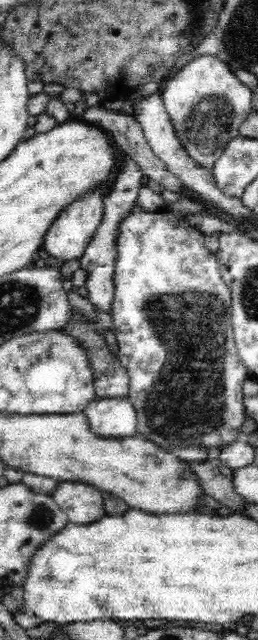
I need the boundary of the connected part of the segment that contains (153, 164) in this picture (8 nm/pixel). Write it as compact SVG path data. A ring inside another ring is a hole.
M87 107L83 112L82 120L88 124L101 126L105 131L109 130L109 132L113 134L113 140L115 140L115 144L117 144L116 146L134 159L134 161L139 165L139 170L142 171L142 174L159 183L159 187L163 190L171 190L171 192L177 193L179 198L183 197L180 192L181 188L185 186L182 186L180 180L166 169L166 164L163 164L163 161L160 158L157 158L157 155L148 145L142 128L139 126L139 123L135 118L133 118L133 115L127 115L127 113L121 109L116 111L114 109L105 109L103 107Z

